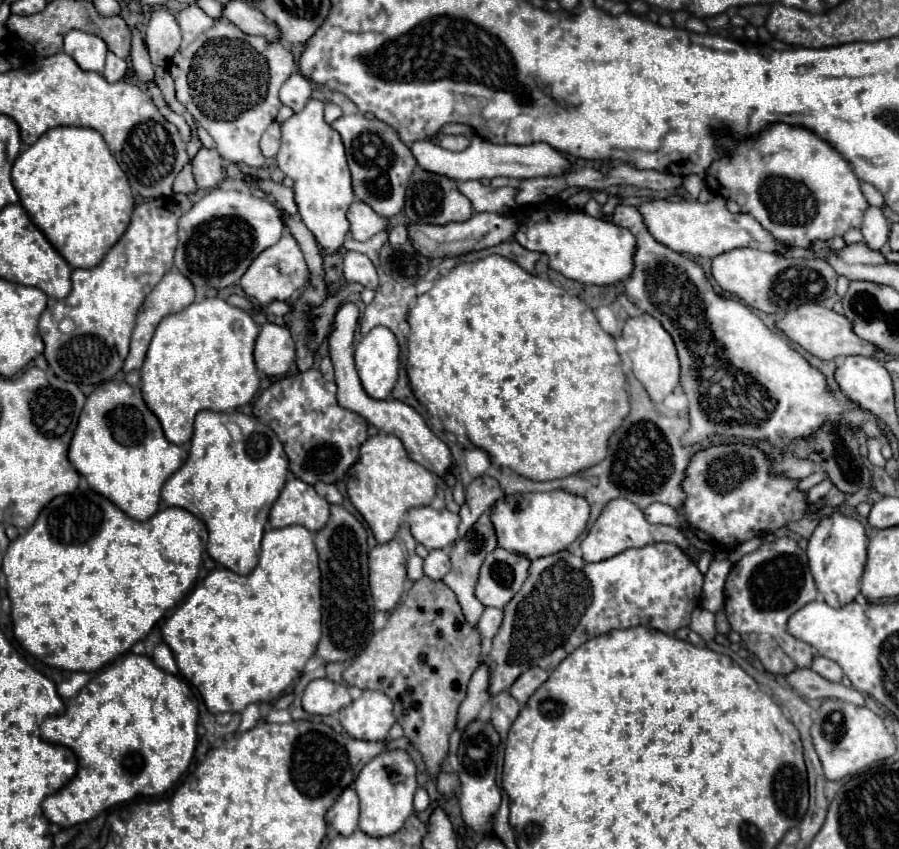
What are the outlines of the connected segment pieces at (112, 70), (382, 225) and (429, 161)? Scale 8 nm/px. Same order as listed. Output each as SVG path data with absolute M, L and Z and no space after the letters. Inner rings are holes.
M108 52L108 56L106 56L106 68L104 68L104 78L108 82L118 82L118 80L124 80L126 72L128 72L128 62L120 60L118 56L114 56L112 52Z
M356 200L348 208L346 218L350 222L350 236L354 240L368 240L374 234L378 234L378 232L388 228L386 218L382 218L376 212L372 212L372 208L368 208L368 204L360 204L360 200Z
M472 136L472 144L464 152L448 152L430 140L414 142L412 154L418 160L420 168L428 168L428 172L444 174L454 180L480 180L480 178L494 178L494 176L508 176L508 178L538 178L560 174L568 170L568 160L560 156L548 144L528 144L528 146L500 146L490 144L480 136Z

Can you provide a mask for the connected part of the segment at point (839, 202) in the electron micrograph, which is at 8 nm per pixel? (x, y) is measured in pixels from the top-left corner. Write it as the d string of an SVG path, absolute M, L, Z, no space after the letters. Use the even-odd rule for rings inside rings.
M772 124L752 140L740 144L724 140L724 148L728 154L706 172L708 190L724 200L734 200L740 212L754 216L786 246L806 248L818 240L830 242L834 236L844 236L850 228L860 228L864 212L870 208L852 166L806 128Z

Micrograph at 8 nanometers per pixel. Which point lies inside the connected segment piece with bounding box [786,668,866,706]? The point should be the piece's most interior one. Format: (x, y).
(808, 684)

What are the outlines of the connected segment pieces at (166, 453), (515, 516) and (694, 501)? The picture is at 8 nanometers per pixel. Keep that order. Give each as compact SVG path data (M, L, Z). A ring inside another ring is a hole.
M110 380L94 388L86 398L68 460L86 478L88 486L112 500L134 520L148 520L158 512L164 482L184 464L188 452L166 440L158 418L146 406L138 386Z
M552 490L552 492L532 492L530 504L524 496L506 496L492 506L492 524L496 530L498 546L528 556L528 560L536 560L542 556L556 554L566 550L584 530L588 524L590 506L584 496L570 494L566 490Z
M722 444L710 446L692 456L684 480L684 512L692 528L712 536L718 546L734 548L758 534L778 532L790 520L806 514L806 494L796 490L796 480L770 476L770 466L756 446Z

